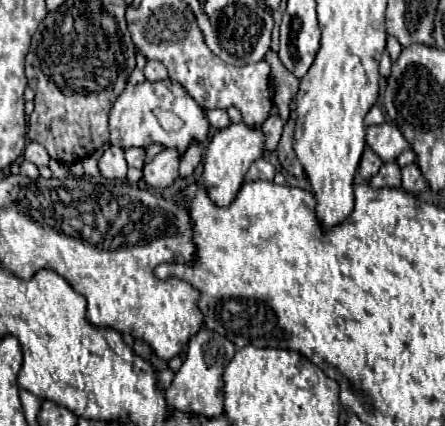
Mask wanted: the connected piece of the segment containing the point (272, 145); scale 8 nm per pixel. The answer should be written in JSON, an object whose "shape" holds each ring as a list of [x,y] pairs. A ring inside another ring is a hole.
{"shape":[[[268,117],[262,125],[262,133],[266,137],[266,151],[274,153],[276,151],[276,145],[280,141],[280,133],[282,133],[282,127],[284,127],[284,121],[280,117]]]}

